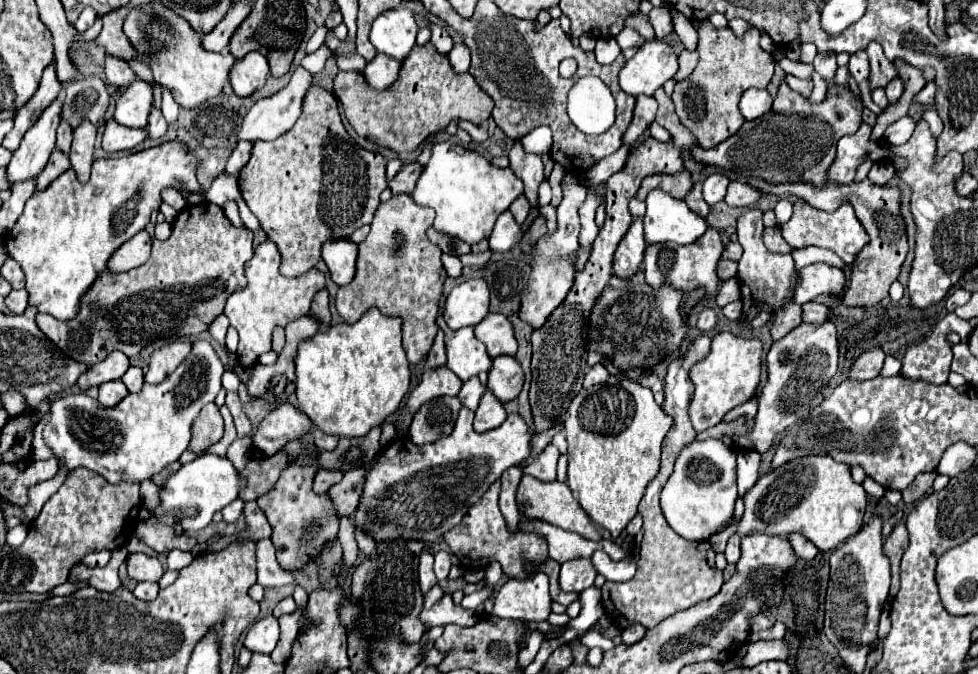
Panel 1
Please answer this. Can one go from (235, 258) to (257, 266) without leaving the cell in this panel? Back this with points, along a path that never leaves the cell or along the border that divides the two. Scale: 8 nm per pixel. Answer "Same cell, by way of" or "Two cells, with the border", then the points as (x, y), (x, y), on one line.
Two cells, with the border (223, 314), (228, 297), (233, 292), (239, 291), (246, 286), (244, 267), (253, 258), (254, 248)

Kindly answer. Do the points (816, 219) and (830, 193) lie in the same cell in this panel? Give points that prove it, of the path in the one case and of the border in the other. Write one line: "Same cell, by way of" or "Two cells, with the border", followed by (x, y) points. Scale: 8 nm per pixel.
Two cells, with the border (800, 199), (805, 200), (807, 204), (819, 210), (826, 210), (827, 212), (834, 212), (837, 208), (848, 203), (852, 204), (857, 218), (861, 221)

